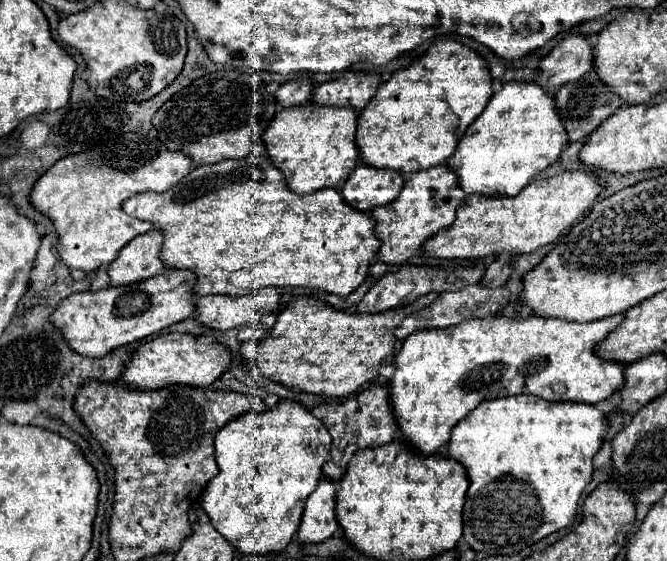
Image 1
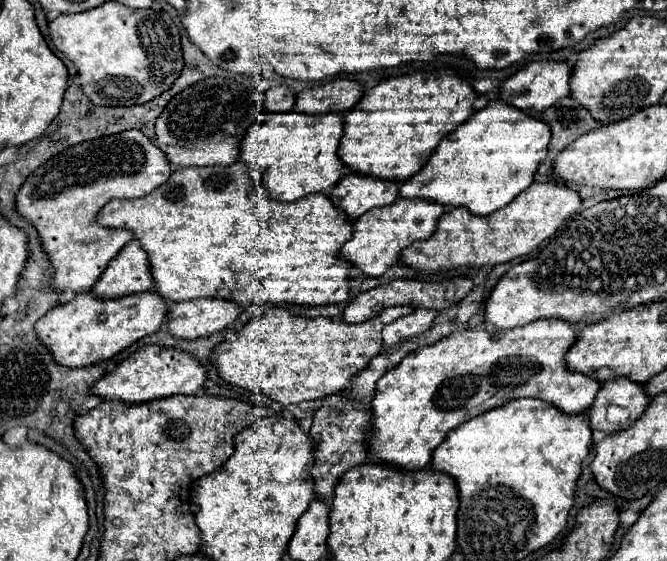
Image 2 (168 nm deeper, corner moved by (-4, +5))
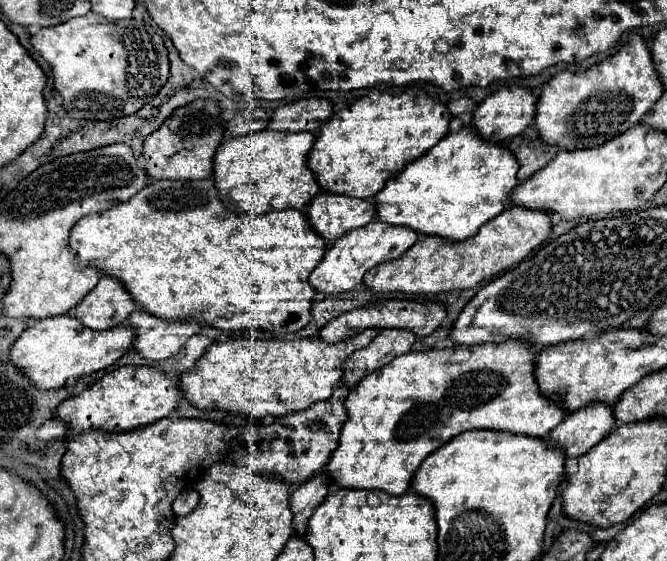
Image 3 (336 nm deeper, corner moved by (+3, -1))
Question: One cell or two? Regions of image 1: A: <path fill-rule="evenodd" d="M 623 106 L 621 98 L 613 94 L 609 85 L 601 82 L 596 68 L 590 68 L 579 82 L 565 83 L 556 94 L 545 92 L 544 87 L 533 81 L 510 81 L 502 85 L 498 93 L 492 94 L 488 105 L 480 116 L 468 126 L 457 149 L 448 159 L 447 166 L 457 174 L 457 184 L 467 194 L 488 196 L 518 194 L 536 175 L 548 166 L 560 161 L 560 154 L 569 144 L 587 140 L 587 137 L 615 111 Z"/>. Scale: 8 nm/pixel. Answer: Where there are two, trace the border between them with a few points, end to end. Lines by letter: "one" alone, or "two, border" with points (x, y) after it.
A: two, border (555, 94), (556, 109), (563, 120), (569, 143)

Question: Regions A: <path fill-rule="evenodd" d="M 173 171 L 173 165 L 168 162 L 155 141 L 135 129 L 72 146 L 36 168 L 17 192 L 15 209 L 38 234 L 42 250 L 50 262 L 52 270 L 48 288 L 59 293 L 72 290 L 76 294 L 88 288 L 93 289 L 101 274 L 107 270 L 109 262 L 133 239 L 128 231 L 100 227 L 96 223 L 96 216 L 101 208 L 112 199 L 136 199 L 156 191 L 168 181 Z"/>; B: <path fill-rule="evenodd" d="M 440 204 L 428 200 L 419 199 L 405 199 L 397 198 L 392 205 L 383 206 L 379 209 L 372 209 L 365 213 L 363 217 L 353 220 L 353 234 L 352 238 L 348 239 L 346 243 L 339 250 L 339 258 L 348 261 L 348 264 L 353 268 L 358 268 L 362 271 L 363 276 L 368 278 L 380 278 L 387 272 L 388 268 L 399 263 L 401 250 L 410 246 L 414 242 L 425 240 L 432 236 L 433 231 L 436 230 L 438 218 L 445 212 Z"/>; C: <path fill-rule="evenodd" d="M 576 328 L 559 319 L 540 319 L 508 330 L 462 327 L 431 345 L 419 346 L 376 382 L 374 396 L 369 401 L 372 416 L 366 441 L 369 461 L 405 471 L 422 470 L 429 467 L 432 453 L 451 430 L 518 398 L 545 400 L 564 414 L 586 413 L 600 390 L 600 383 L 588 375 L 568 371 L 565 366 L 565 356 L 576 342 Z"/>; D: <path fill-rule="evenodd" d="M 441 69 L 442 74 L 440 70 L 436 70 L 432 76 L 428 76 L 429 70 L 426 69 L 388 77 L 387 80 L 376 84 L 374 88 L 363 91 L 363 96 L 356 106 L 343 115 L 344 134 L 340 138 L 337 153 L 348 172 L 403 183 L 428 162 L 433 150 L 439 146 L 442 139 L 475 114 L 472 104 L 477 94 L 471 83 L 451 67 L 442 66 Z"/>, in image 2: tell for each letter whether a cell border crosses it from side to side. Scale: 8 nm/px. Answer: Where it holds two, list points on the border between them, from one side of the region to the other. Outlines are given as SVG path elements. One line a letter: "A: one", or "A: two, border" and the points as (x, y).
A: one
B: one
C: one
D: one

